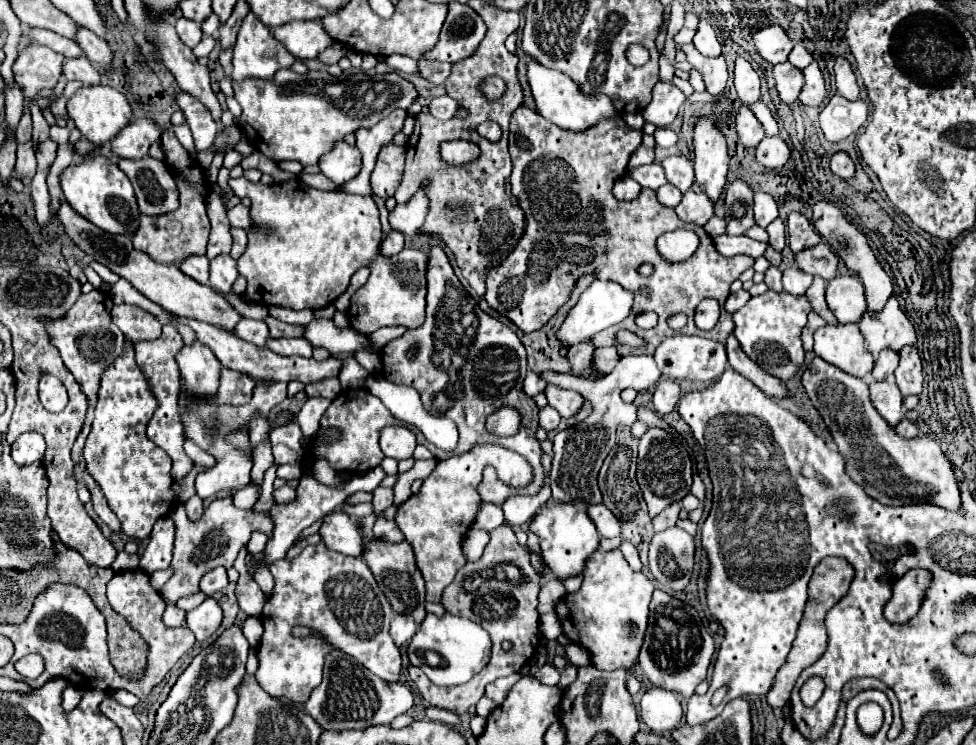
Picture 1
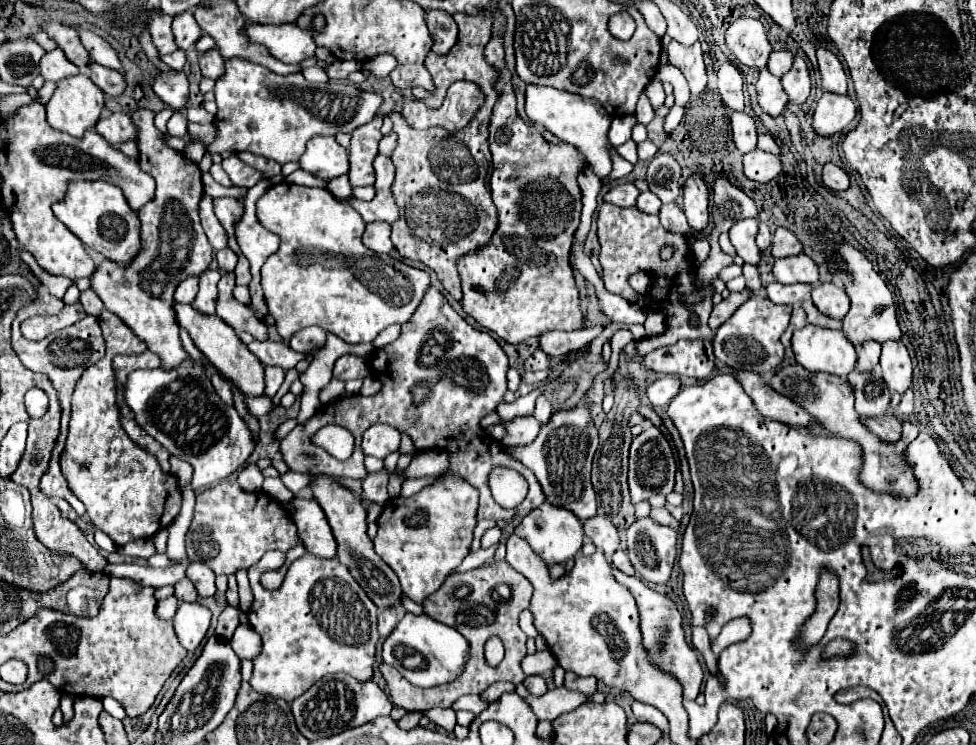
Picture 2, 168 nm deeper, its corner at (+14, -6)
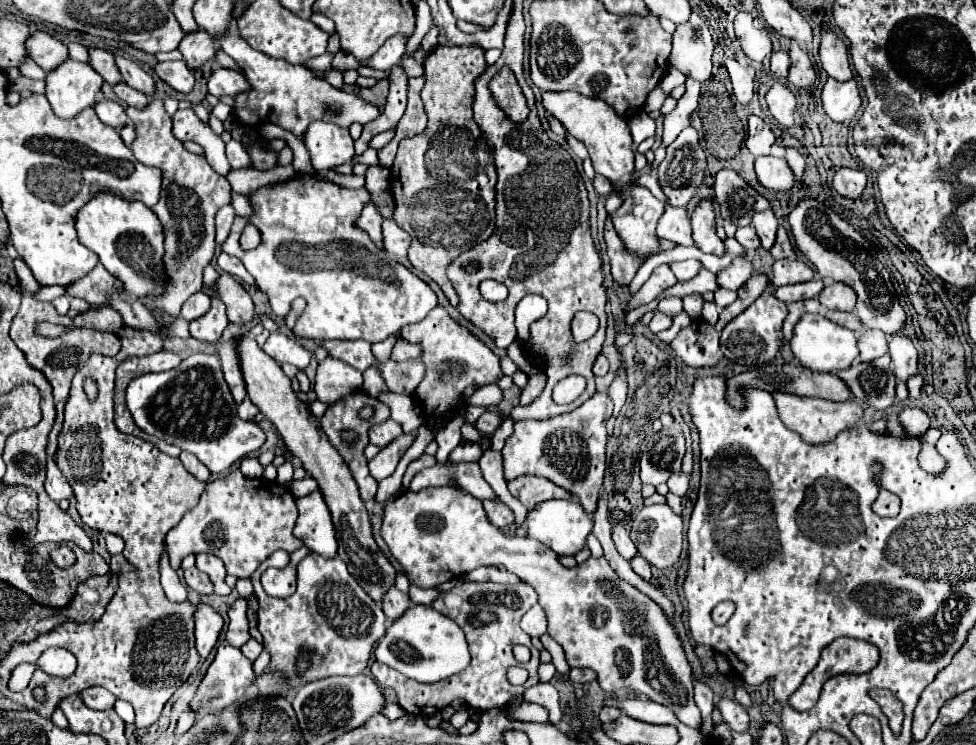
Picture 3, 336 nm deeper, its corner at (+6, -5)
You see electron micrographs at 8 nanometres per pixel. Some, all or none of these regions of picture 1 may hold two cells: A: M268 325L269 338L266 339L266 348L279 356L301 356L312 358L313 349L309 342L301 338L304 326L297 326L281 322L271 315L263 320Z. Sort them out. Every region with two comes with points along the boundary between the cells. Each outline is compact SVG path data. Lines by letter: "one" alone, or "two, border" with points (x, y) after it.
A: two, border (269, 338), (285, 337), (300, 338)

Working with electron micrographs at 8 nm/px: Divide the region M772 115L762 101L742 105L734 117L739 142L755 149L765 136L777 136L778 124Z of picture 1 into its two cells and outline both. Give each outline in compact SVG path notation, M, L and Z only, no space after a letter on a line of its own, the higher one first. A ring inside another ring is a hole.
M759 101L749 105L749 107L756 115L756 118L758 118L758 120L761 122L762 127L764 127L765 136L777 136L776 134L778 134L778 124L776 124L776 120L774 120L774 116L772 116L773 114L770 114L768 106L764 104L764 102Z
M742 105L734 117L739 142L747 148L756 148L765 137L765 130L749 105Z

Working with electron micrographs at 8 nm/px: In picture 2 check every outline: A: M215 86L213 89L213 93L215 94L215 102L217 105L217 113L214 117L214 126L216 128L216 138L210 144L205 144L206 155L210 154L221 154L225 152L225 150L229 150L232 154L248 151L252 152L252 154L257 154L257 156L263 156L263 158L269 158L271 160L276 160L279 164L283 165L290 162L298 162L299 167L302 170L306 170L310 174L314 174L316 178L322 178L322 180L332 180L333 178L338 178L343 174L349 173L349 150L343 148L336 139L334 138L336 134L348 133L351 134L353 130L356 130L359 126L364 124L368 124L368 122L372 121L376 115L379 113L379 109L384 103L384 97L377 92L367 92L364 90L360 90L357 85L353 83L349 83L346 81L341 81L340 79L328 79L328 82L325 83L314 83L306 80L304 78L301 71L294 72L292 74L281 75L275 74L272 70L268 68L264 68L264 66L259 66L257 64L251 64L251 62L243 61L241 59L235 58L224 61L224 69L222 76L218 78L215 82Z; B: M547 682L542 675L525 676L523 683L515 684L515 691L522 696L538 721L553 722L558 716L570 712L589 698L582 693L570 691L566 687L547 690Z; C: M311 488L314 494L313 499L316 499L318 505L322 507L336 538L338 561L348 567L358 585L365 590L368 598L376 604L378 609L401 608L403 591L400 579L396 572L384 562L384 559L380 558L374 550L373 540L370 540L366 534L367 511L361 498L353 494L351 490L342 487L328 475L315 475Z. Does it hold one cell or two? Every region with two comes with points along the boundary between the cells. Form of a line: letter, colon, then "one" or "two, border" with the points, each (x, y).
A: two, border (333, 137), (331, 135), (316, 135), (312, 137), (305, 144), (305, 149), (298, 162)
B: two, border (523, 683), (533, 695), (540, 695), (547, 690)
C: one

